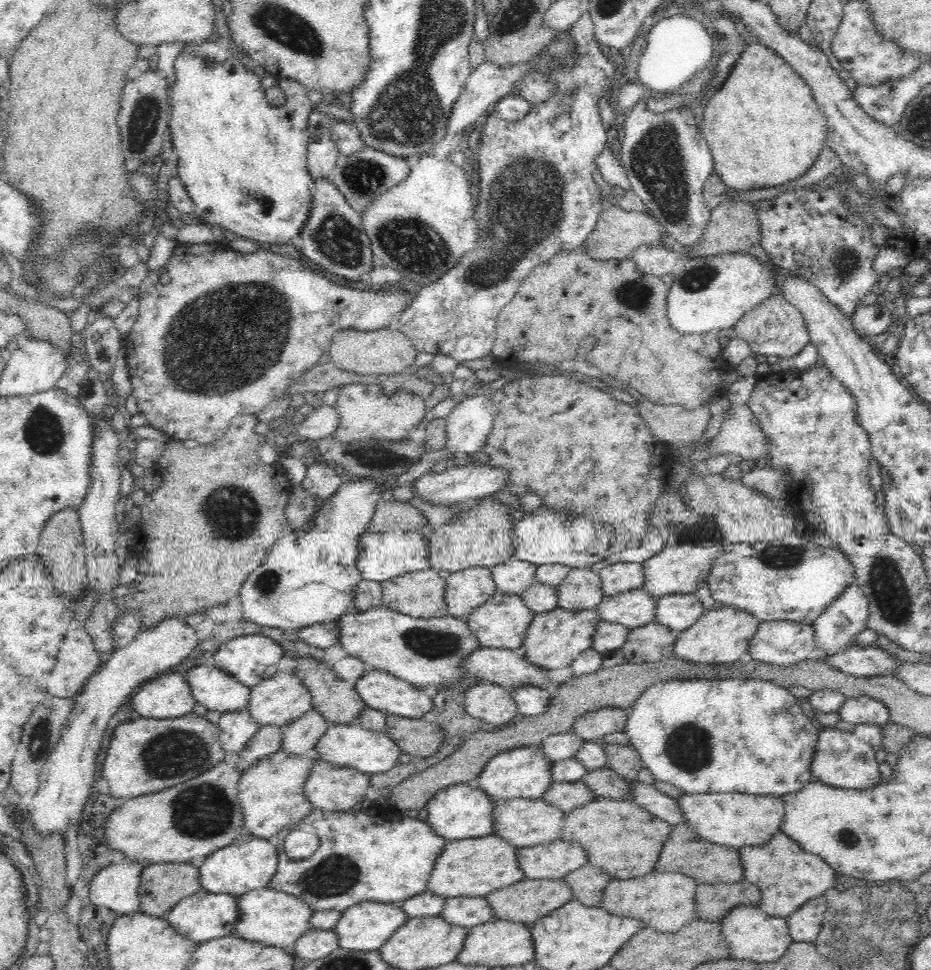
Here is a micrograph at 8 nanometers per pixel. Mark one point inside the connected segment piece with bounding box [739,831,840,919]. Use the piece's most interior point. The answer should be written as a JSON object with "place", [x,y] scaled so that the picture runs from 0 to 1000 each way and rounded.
{"place":[846,904]}

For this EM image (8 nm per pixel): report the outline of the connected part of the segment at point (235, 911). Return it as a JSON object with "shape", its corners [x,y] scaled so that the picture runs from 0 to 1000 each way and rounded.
{"shape":[[[217,915],[211,922],[197,926],[177,944],[193,962],[214,972],[229,969],[234,965],[249,964],[258,948],[257,923],[247,920],[226,920]]]}

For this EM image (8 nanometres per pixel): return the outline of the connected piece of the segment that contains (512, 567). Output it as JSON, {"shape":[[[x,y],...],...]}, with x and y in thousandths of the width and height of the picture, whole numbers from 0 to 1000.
{"shape":[[[554,575],[527,584],[535,608],[559,612],[577,599],[577,586],[577,581]]]}

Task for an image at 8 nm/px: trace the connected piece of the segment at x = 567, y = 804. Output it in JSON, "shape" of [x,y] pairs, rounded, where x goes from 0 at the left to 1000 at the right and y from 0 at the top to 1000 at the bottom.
{"shape":[[[627,803],[619,806],[596,805],[583,823],[591,825],[593,829],[600,830],[602,833],[609,837],[640,825],[642,821],[638,813]]]}

